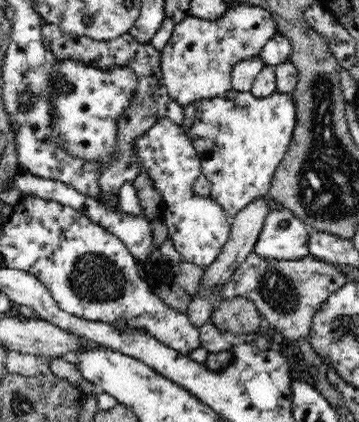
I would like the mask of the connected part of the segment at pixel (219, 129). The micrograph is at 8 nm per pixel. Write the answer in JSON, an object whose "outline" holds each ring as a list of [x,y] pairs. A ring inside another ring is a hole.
{"outline":[[[232,88],[222,96],[199,99],[184,108],[180,125],[200,156],[202,174],[211,183],[210,197],[230,216],[264,198],[275,169],[288,151],[297,122],[292,93],[254,97]]]}

